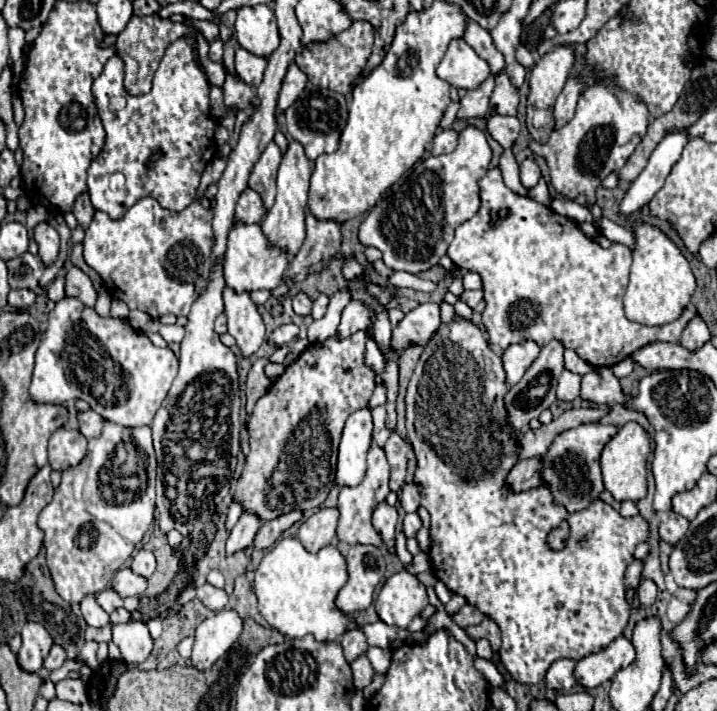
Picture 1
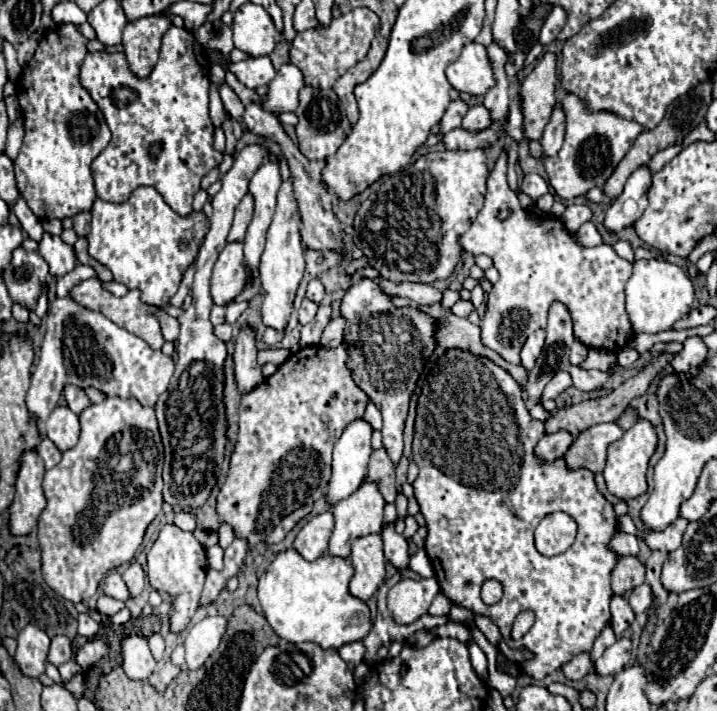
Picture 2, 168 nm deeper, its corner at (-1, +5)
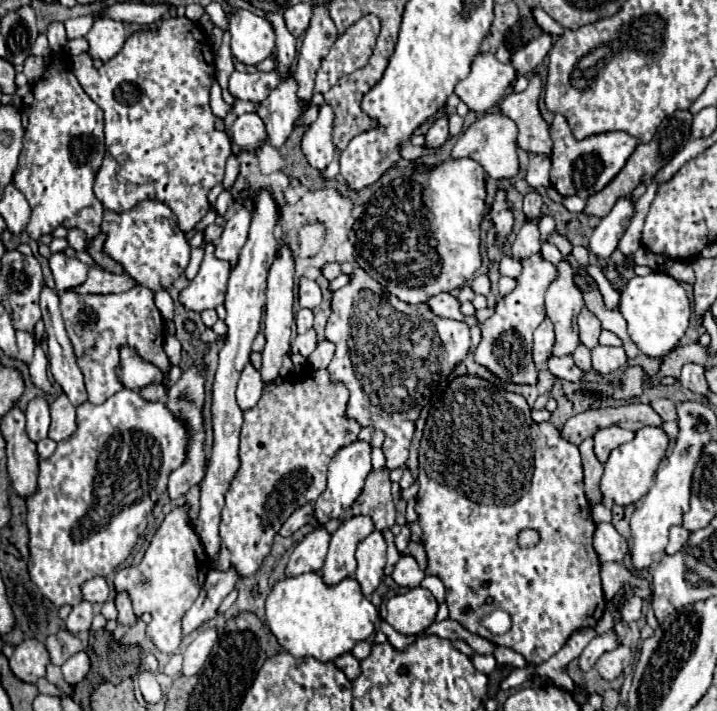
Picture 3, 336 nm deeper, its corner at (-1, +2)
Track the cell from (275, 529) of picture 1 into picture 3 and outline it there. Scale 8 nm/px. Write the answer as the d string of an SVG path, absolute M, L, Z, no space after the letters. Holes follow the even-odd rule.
M303 505L303 507L299 507L285 523L283 523L283 527L281 527L281 531L279 531L279 535L283 535L283 537L289 537L289 535L293 535L297 529L301 529L303 525L307 525L309 521L313 519L313 505Z

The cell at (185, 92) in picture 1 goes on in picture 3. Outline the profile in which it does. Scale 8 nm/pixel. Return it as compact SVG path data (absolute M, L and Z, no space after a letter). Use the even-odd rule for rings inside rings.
M165 17L159 29L139 29L131 33L123 49L101 69L93 67L87 53L71 57L71 71L83 91L105 111L105 159L95 179L95 197L105 209L127 213L135 203L155 199L171 207L181 231L191 231L209 211L207 193L223 181L231 141L225 131L215 129L215 115L209 107L209 89L215 79L215 53L207 41L199 23L187 17ZM121 123L125 123L127 131L119 131Z

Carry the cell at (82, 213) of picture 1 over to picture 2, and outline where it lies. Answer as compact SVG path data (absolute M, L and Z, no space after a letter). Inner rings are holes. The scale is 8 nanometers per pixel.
M79 212L73 216L73 228L79 236L87 236L91 230L91 212Z

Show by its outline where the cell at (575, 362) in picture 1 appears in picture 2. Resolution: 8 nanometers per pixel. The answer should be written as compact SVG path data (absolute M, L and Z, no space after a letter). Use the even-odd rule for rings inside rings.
M573 342L573 346L571 346L571 364L575 364L575 366L579 366L583 360L587 358L587 346L583 346L581 342Z

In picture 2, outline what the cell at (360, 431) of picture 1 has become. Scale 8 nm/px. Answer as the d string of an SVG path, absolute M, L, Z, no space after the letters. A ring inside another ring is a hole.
M363 418L353 420L333 448L333 474L329 480L327 502L333 506L351 496L365 480L371 448L371 424Z

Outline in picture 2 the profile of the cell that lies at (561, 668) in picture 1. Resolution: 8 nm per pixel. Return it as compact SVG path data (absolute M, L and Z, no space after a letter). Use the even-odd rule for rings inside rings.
M587 652L577 654L573 660L569 660L567 664L561 666L567 680L581 680L591 668L593 668L593 664L591 664L591 658Z

